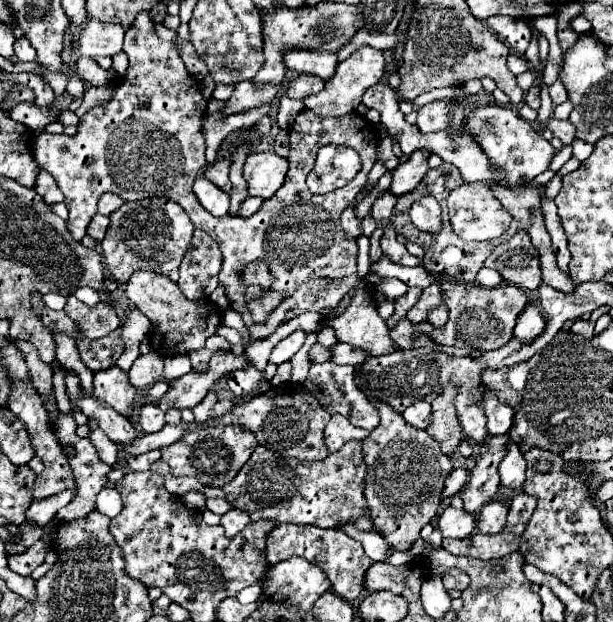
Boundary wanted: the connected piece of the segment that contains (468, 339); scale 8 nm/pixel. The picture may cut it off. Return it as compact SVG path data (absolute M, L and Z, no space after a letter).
M444 281L442 285L444 299L450 311L448 323L444 329L436 329L430 323L420 323L416 329L420 333L426 333L432 341L442 345L454 345L454 347L474 347L474 349L496 349L508 343L512 337L512 327L516 325L516 317L528 303L524 293L518 287L512 287L510 283L502 283L494 289L484 289L474 283L450 283Z

